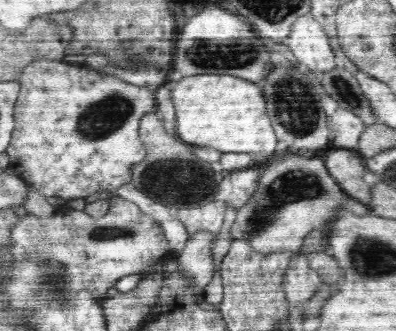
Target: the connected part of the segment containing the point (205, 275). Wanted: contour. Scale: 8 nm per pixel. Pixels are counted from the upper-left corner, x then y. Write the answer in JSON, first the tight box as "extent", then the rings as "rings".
{"extent":[176,231,216,291],"rings":[[[208,231],[195,232],[185,244],[180,256],[176,259],[185,269],[186,274],[196,279],[196,290],[203,291],[212,280],[216,268],[212,259],[212,240],[214,233]]]}

